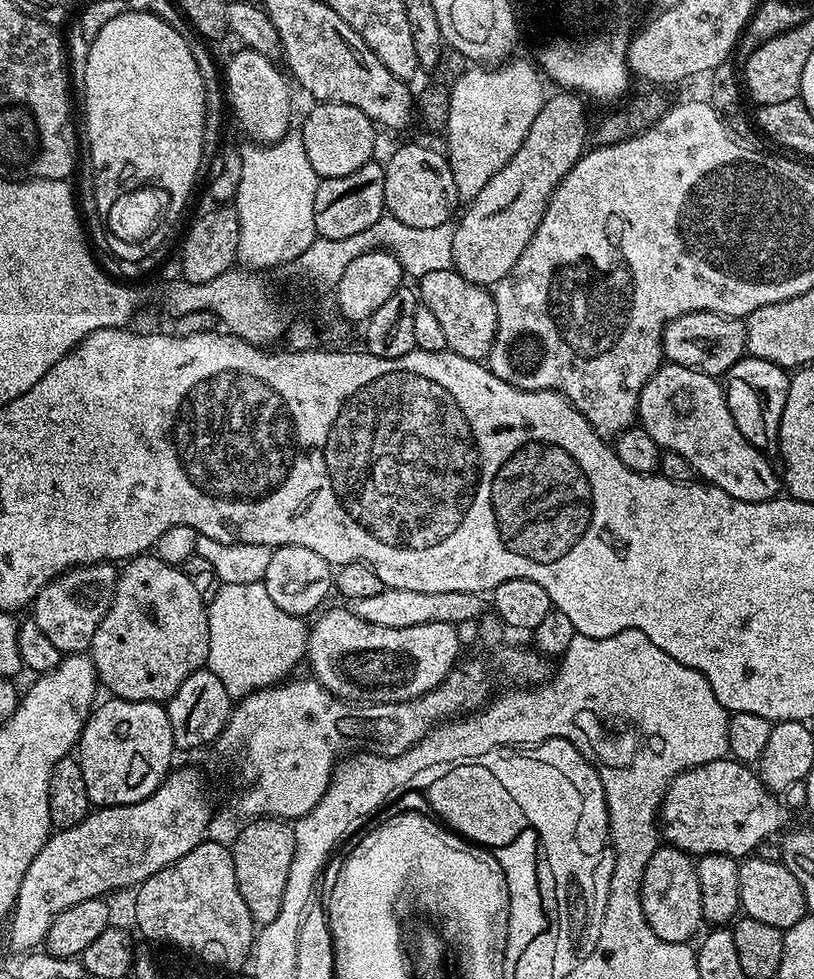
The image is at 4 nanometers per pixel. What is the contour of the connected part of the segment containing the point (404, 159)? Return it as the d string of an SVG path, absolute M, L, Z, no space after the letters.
M424 144L402 145L386 160L384 181L384 207L387 215L398 218L398 222L406 222L406 226L442 226L457 215L456 204L460 195L454 186L454 174L448 164L448 157L441 149L439 152Z

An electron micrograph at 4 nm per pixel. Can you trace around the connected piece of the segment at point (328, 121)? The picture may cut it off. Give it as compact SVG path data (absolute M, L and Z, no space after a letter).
M316 102L304 116L304 125L298 128L302 138L302 146L306 146L306 158L310 158L310 166L314 166L316 175L329 180L342 178L342 174L354 174L358 166L369 163L373 159L372 151L376 148L377 125L354 106Z

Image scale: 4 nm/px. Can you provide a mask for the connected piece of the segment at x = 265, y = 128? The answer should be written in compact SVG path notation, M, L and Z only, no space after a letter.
M245 48L229 60L224 68L224 85L228 102L243 130L258 144L276 143L291 129L292 100L285 73L278 70L269 56Z

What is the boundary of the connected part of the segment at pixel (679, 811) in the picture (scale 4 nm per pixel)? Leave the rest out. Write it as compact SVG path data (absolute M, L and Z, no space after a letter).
M725 758L699 764L696 768L689 768L687 772L677 774L665 790L664 801L660 804L658 820L662 825L663 839L671 847L680 848L696 858L706 856L709 852L748 858L755 853L759 844L771 841L775 837L772 835L776 831L779 833L785 827L783 824L790 819L790 816L783 803L765 788L759 775L748 768L751 767L747 763L735 758Z

